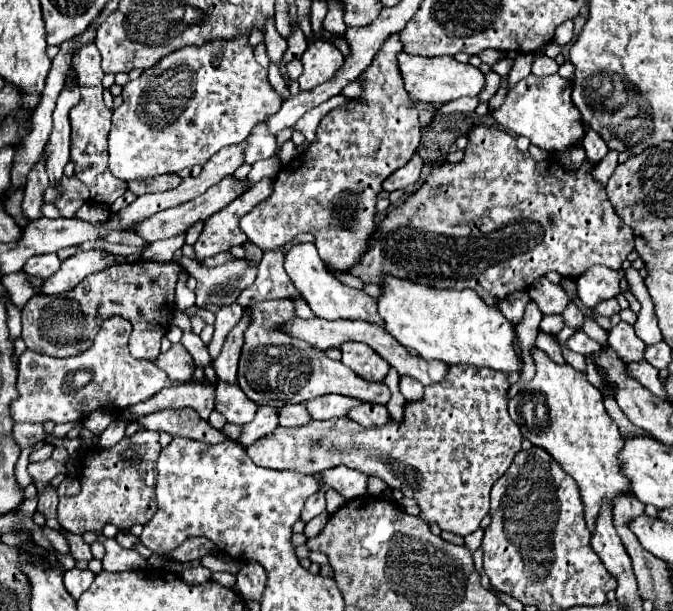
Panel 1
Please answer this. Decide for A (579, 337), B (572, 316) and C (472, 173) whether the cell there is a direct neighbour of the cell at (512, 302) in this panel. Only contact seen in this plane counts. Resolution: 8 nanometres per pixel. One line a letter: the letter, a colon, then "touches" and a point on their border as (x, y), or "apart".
A: apart
B: apart
C: touches (511, 293)

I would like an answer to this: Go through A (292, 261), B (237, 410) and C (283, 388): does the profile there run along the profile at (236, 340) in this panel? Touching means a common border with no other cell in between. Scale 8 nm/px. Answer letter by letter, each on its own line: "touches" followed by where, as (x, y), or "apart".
A: apart
B: touches (227, 382)
C: touches (242, 344)

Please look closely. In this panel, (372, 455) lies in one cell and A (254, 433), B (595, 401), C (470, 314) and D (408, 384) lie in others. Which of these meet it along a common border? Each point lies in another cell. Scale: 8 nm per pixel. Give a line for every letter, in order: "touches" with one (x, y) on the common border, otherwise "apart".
A: touches (263, 436)
B: touches (514, 421)
C: touches (482, 366)
D: touches (418, 399)

